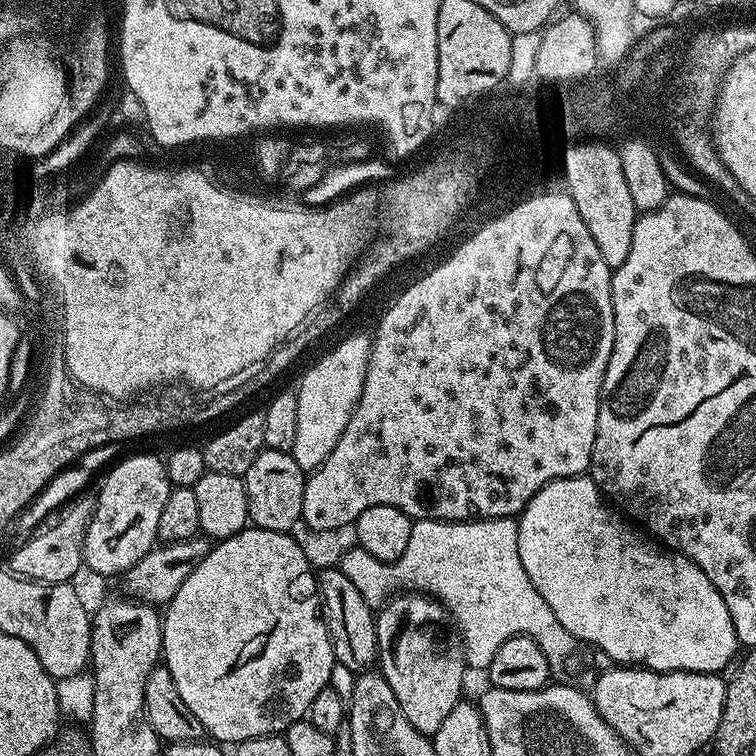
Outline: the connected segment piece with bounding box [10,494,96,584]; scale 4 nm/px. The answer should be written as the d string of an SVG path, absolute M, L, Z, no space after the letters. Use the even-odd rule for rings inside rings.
M92 494L81 495L61 505L23 541L25 544L17 546L10 564L11 571L43 584L69 583L73 579L71 576L81 571L84 563L84 535L95 509L96 497Z

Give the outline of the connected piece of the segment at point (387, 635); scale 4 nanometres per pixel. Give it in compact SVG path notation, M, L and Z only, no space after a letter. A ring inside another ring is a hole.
M411 590L391 597L391 599L385 603L384 607L375 613L375 618L379 671L383 672L386 682L390 686L390 690L394 690L394 698L398 698L398 706L402 706L402 714L406 714L406 722L410 722L410 726L414 726L414 730L418 730L422 735L431 738L438 730L438 726L442 726L442 721L448 717L450 710L454 710L454 706L461 703L462 700L460 691L464 688L464 672L466 673L466 665L464 662L464 643L460 640L460 633L457 632L456 626L452 623L452 618L448 615L447 610L444 609L438 601L433 600L431 596L425 596Z

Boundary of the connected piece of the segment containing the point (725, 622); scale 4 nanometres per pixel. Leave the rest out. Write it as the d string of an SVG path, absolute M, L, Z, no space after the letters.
M591 475L567 476L541 486L520 513L518 558L522 558L534 590L554 610L554 618L581 645L593 644L605 652L613 665L639 666L651 672L723 673L738 645L734 622L730 622L730 610L726 610L722 594L694 561L655 543L647 544L639 534L605 499Z

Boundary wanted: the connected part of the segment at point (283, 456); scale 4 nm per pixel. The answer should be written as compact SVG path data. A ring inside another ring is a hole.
M265 448L250 462L250 470L243 474L248 499L248 518L255 527L275 532L293 531L295 524L301 523L302 494L306 473L294 462L291 452L279 452Z

